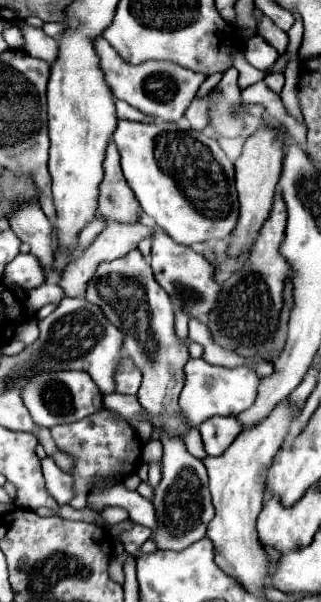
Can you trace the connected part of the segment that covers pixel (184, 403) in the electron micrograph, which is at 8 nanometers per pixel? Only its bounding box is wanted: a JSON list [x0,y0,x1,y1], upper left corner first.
[179,355,269,427]

